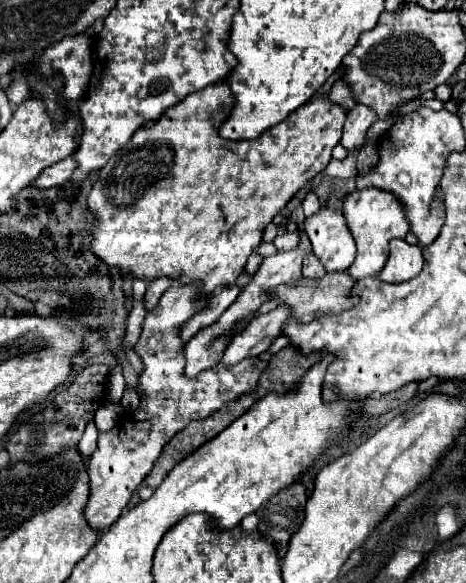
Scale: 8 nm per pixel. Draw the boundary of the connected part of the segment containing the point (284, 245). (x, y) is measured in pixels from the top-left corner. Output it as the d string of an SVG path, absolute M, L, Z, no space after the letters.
M283 231L273 239L273 245L277 249L295 249L297 243L299 243L299 233L289 233L289 231Z

